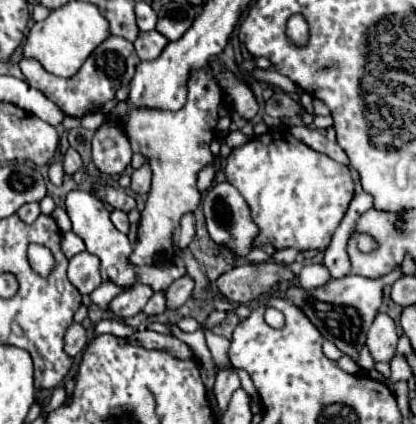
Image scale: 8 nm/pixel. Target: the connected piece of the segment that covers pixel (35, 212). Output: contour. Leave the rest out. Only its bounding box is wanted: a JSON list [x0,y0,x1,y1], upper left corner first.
[17,202,41,224]

